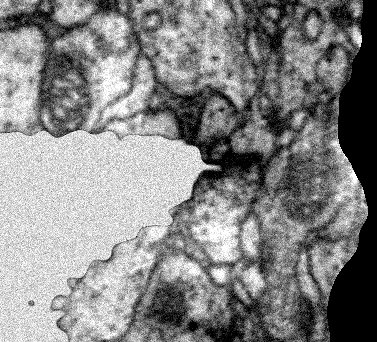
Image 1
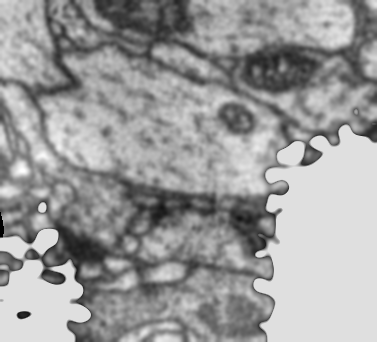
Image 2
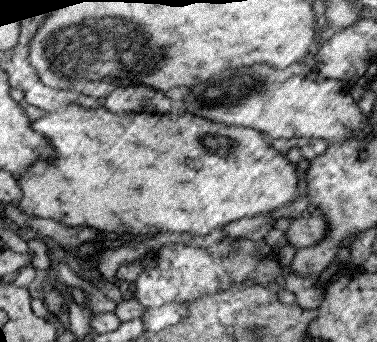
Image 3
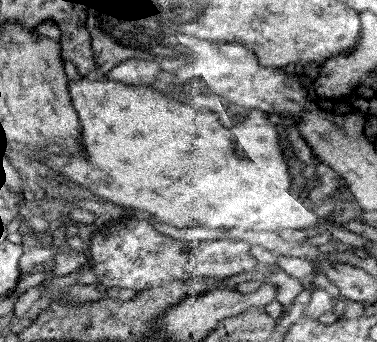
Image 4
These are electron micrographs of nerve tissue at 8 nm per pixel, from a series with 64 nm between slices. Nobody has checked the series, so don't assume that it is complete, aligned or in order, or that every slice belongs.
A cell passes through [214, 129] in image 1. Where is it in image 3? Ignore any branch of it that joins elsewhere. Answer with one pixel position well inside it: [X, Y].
[303, 233]

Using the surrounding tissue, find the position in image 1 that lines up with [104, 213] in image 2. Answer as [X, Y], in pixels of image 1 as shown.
[183, 301]

